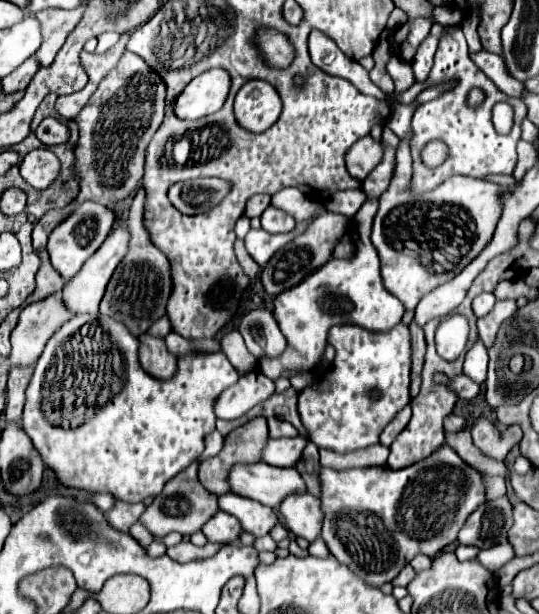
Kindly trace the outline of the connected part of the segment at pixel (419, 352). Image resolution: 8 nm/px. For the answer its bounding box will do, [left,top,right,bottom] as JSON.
[409,323,425,398]

